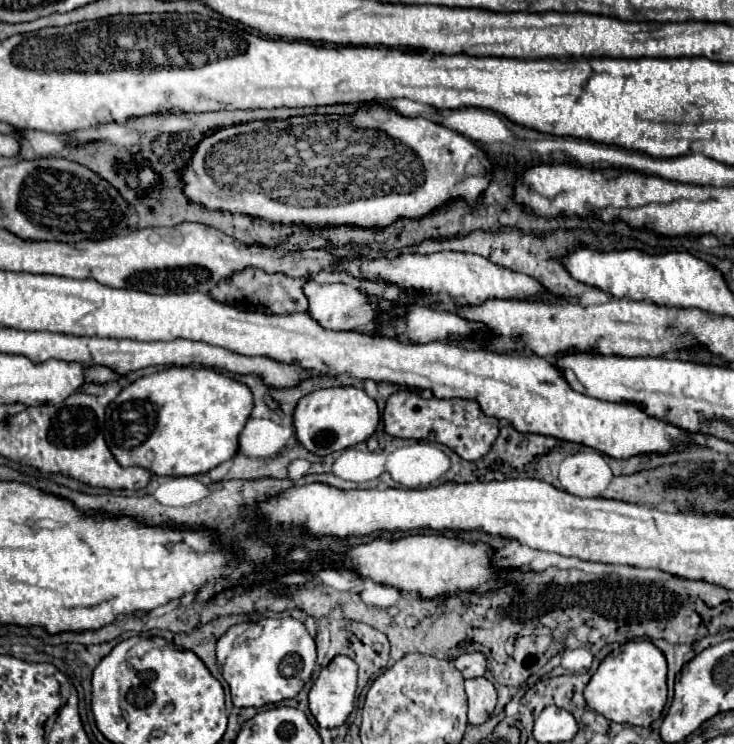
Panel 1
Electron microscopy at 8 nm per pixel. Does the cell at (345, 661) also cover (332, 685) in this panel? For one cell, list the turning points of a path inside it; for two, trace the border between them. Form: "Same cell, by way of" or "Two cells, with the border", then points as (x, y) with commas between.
Same cell, by way of (348, 673)

